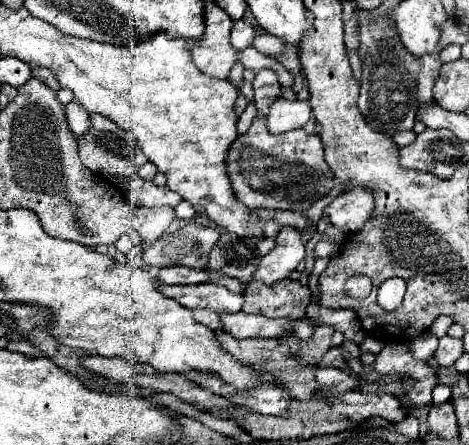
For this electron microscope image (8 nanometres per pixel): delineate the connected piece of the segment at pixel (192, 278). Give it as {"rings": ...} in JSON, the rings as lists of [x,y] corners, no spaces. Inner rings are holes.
{"rings":[[[174,266],[174,268],[162,268],[158,272],[158,278],[164,284],[202,284],[208,280],[204,270],[186,268],[186,266]]]}

